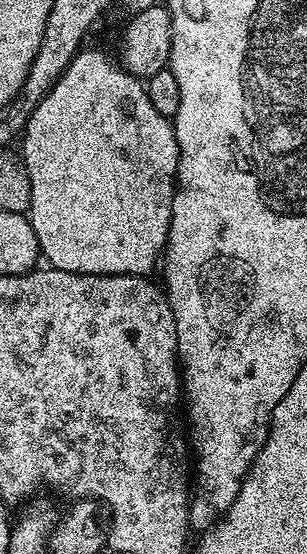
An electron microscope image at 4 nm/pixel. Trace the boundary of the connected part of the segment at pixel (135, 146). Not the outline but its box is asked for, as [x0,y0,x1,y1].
[19,48,181,276]

